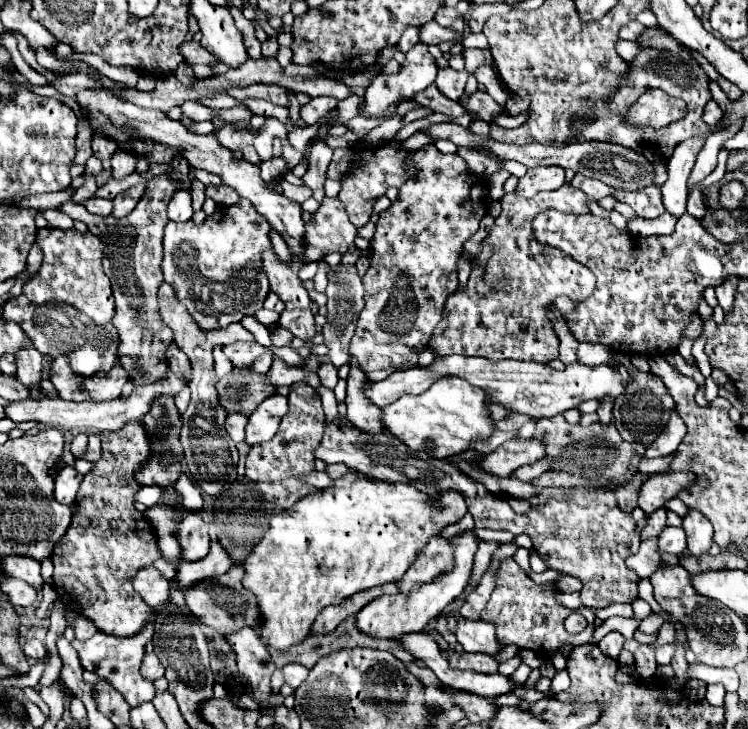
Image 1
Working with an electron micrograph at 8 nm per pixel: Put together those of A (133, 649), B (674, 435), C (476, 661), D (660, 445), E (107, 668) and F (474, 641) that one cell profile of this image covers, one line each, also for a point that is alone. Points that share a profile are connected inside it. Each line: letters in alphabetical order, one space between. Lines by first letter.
A E
B D
C
F

